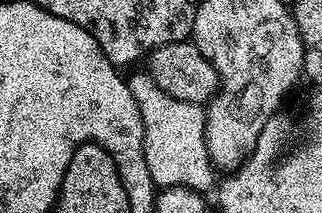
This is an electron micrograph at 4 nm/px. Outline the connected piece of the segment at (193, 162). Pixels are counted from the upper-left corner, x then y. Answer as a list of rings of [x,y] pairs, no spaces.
[[[145,70],[129,73],[128,83],[132,98],[140,106],[140,118],[144,122],[144,158],[148,162],[148,174],[159,188],[191,188],[194,192],[209,193],[215,187],[216,169],[210,163],[206,145],[206,109],[201,104],[180,102],[172,94],[164,94],[150,73]]]

